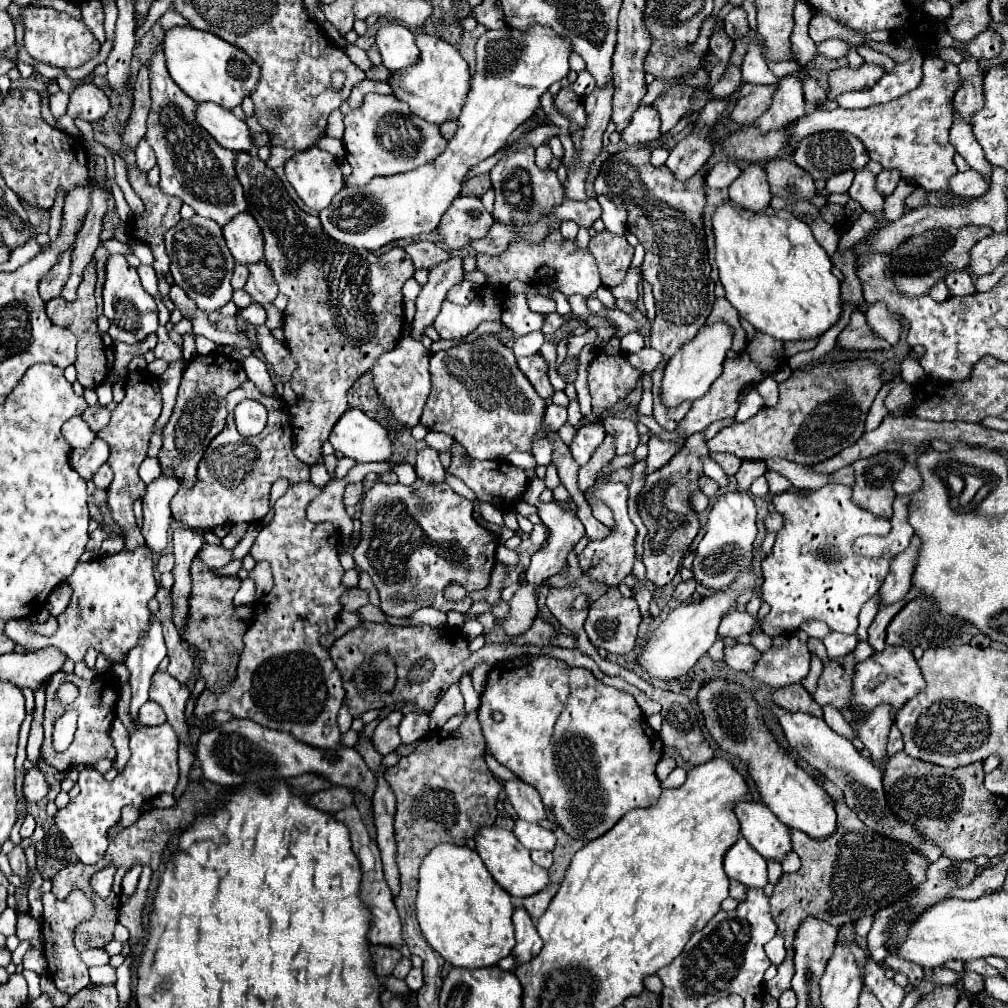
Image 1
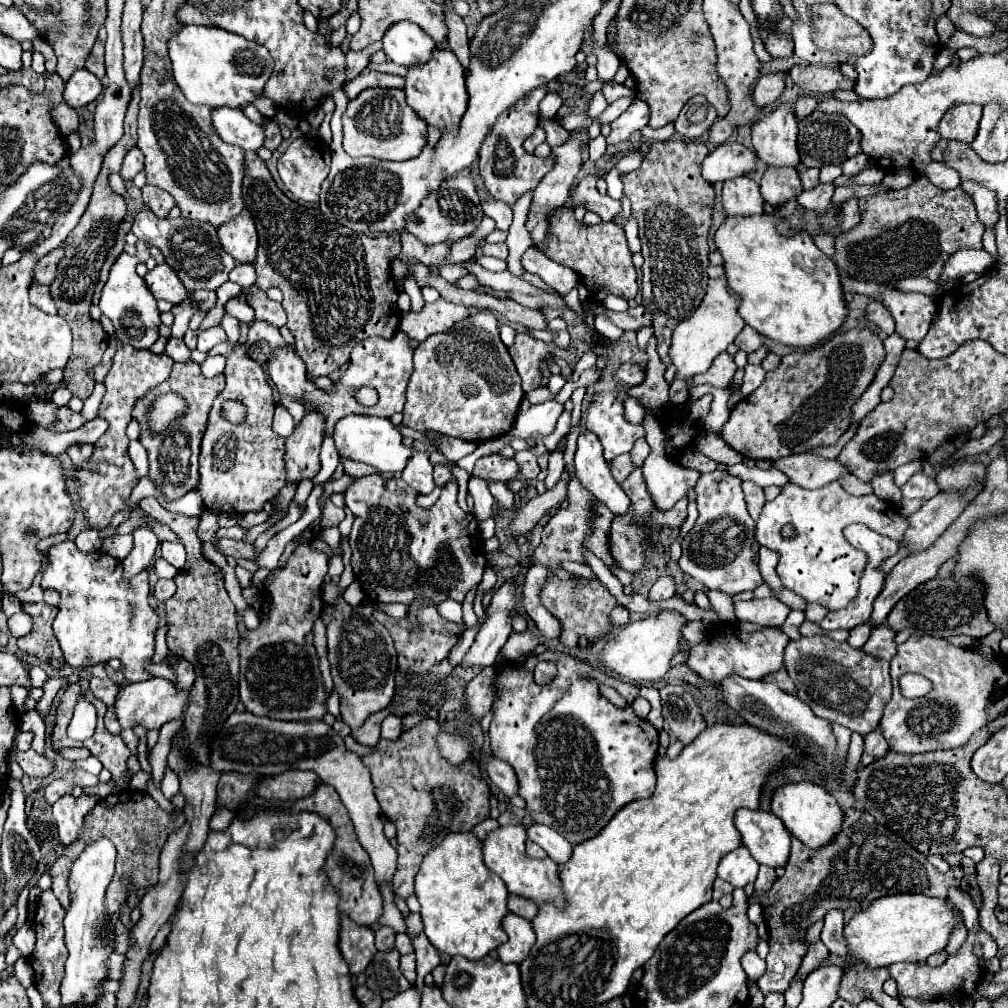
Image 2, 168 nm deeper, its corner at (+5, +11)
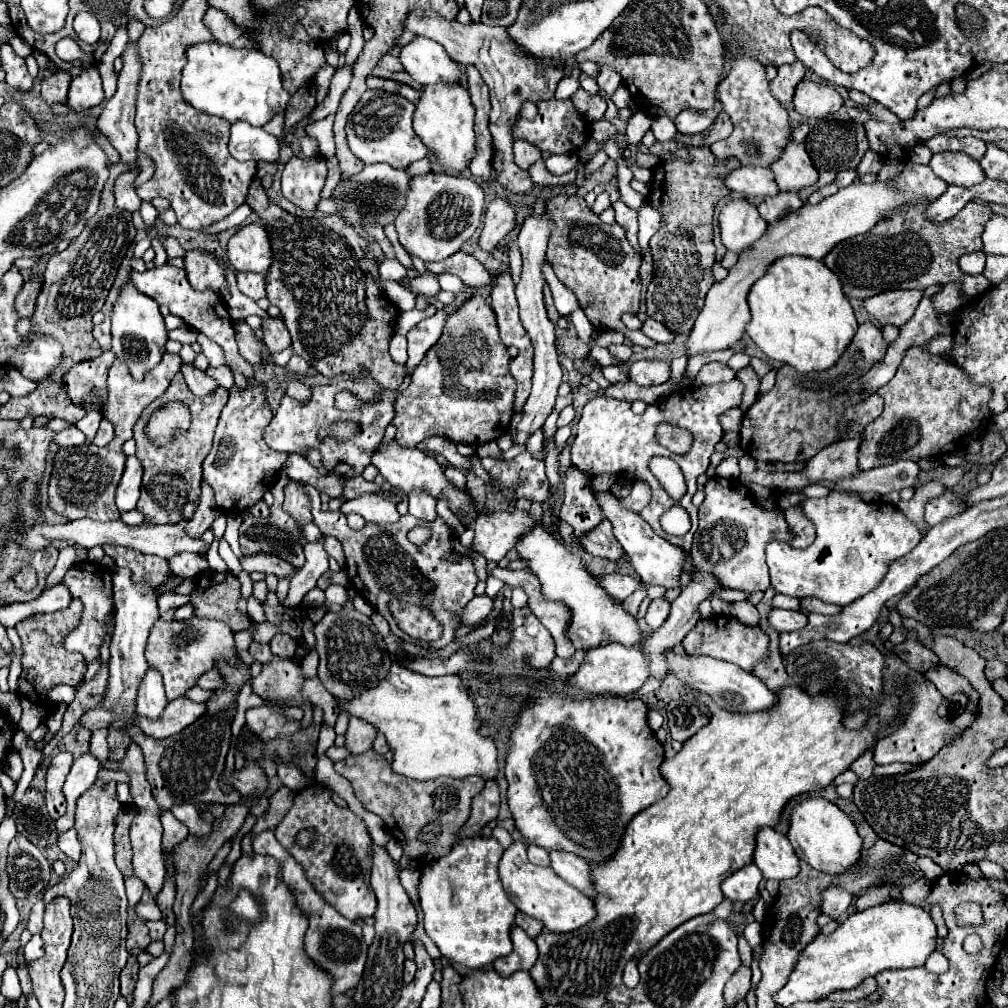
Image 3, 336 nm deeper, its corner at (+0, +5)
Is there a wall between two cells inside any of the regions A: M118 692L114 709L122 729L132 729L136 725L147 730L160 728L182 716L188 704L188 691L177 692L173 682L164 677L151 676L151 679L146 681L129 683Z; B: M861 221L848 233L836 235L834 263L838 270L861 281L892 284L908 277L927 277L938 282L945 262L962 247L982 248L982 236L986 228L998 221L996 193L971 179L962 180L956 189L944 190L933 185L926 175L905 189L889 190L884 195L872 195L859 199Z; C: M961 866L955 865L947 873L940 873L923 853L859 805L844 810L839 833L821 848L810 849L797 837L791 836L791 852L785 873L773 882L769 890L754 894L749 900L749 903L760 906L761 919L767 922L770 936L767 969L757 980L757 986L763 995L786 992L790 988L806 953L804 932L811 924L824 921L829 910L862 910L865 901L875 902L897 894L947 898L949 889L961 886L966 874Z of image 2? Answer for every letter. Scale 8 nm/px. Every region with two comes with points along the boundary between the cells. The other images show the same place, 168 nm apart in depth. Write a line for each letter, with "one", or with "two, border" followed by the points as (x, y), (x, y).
A: one
B: two, border (960, 187), (970, 196), (978, 219), (986, 227)
C: one

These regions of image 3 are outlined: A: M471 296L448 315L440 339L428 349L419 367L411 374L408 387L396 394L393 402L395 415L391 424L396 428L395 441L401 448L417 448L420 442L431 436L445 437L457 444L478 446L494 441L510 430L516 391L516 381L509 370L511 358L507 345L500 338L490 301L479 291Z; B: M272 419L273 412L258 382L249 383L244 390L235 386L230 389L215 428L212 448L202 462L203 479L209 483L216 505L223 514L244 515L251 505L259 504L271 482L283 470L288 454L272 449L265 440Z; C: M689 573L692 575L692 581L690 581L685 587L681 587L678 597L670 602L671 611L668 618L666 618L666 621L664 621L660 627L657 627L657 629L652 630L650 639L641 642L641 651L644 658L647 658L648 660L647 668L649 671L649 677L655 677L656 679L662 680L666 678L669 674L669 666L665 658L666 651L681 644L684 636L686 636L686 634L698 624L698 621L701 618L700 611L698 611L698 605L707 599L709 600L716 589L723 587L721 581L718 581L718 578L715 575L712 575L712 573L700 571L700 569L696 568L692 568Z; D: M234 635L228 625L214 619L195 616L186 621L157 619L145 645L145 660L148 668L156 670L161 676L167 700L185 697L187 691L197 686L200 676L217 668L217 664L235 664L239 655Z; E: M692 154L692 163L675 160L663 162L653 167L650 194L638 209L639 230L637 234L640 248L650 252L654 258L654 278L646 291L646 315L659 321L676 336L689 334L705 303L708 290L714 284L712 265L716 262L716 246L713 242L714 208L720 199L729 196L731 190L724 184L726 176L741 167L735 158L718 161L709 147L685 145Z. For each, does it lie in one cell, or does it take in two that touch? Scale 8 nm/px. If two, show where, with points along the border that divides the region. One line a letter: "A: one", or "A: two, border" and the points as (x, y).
A: one
B: one
C: one
D: one
E: two, border (645, 202), (649, 202), (661, 214), (659, 228), (649, 239), (649, 249)

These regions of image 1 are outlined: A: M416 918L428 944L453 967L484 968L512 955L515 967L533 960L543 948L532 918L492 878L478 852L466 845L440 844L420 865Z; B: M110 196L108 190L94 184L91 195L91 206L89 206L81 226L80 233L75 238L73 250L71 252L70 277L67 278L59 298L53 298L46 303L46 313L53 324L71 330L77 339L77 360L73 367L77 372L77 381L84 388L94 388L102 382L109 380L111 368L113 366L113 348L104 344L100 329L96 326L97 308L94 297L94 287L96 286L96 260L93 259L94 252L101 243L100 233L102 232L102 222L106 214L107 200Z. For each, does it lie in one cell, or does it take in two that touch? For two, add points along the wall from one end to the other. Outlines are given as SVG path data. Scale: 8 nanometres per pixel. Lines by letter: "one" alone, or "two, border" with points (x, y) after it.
A: two, border (516, 904), (511, 916), (514, 934), (514, 945), (511, 954)
B: two, border (92, 258), (84, 267), (81, 280), (77, 285), (75, 297), (70, 301), (61, 294)

